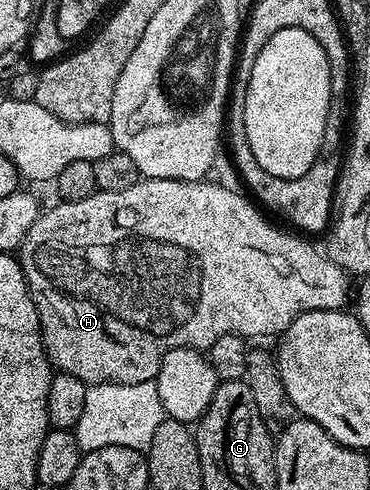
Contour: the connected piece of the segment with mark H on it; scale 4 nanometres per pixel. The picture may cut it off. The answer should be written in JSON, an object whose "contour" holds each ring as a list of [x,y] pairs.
{"contour":[[[152,177],[139,180],[133,187],[125,187],[125,191],[108,193],[97,191],[85,199],[60,200],[59,205],[53,206],[52,209],[44,208],[33,223],[33,227],[29,227],[23,242],[19,244],[17,260],[31,289],[31,298],[35,300],[39,329],[43,332],[43,345],[47,348],[52,366],[69,375],[77,375],[77,379],[81,379],[89,387],[105,383],[145,383],[155,380],[165,355],[171,349],[188,348],[207,351],[213,343],[217,343],[217,339],[221,339],[221,335],[226,333],[236,333],[238,337],[244,339],[263,336],[274,338],[284,333],[289,323],[293,323],[293,319],[297,319],[297,315],[305,311],[346,310],[353,301],[353,281],[347,270],[342,269],[320,250],[319,254],[307,242],[310,240],[306,236],[288,231],[286,228],[278,229],[274,225],[276,224],[274,220],[266,221],[262,217],[264,214],[260,206],[254,200],[244,197],[231,189],[226,189],[223,185],[214,185],[211,179],[174,181]]]}

